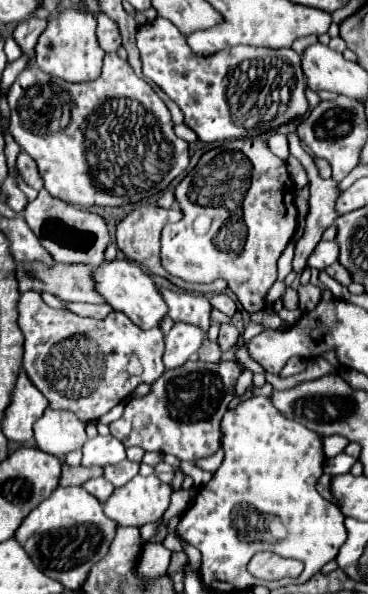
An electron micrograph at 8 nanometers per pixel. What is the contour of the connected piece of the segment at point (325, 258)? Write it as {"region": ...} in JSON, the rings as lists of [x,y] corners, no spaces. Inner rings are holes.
{"region":[[[321,240],[317,244],[317,248],[313,250],[313,254],[309,256],[309,266],[311,268],[317,268],[317,270],[323,270],[327,266],[331,266],[333,262],[337,262],[339,258],[339,248],[335,242],[325,242]]]}

